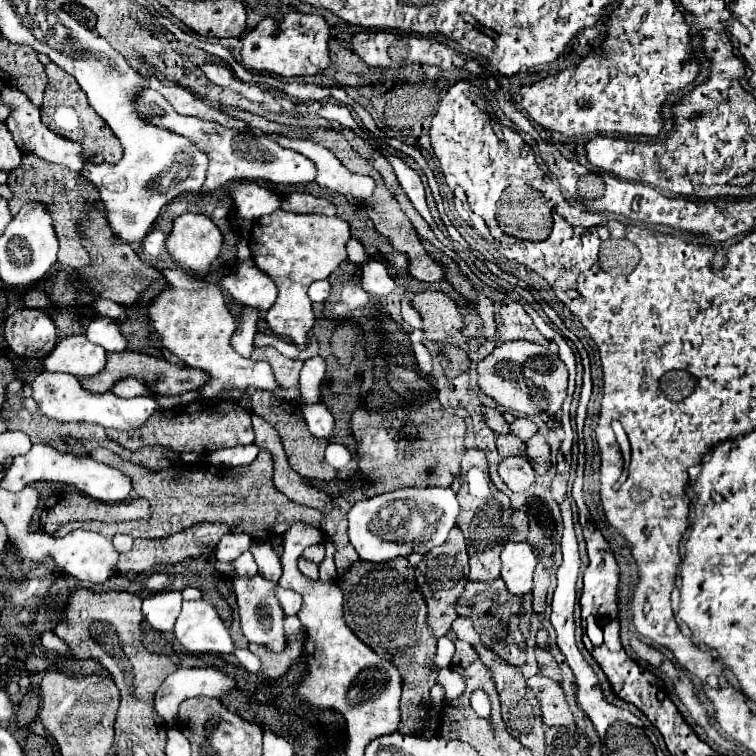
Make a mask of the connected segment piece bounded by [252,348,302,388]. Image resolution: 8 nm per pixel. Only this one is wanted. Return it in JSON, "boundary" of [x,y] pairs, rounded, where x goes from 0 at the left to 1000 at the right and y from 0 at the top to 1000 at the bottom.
{"boundary":[[[339,460],[333,466],[333,474],[336,476],[352,476],[360,484],[365,505],[373,513],[394,511],[394,495],[397,495],[397,487],[399,487],[397,476],[384,476],[373,468],[368,468],[362,460]]]}

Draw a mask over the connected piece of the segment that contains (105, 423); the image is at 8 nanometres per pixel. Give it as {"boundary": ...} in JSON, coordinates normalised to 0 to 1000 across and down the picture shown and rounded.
{"boundary":[[[53,492],[48,503],[42,505],[42,526],[50,532],[53,545],[69,556],[77,558],[122,558],[135,566],[151,566],[151,569],[172,569],[172,566],[188,566],[193,556],[212,542],[209,532],[201,526],[159,526],[148,519],[138,521],[119,521],[108,516],[106,505],[93,495],[79,492]]]}

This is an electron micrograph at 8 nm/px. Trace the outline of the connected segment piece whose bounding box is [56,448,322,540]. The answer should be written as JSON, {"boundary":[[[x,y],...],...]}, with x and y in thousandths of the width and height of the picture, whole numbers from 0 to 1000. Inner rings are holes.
{"boundary":[[[140,593],[124,595],[122,606],[148,619],[156,619],[167,630],[172,630],[177,640],[177,651],[198,664],[201,683],[196,688],[175,688],[175,690],[156,690],[156,693],[93,690],[82,701],[77,701],[74,709],[108,698],[122,704],[135,704],[140,712],[148,712],[151,706],[159,706],[159,704],[175,712],[222,712],[259,690],[296,690],[302,693],[307,704],[323,704],[333,714],[360,714],[362,709],[376,706],[392,690],[405,690],[418,698],[426,690],[426,680],[421,675],[392,667],[362,646],[360,603],[354,595],[344,595],[339,608],[328,616],[286,619],[272,614],[259,619],[220,619],[212,624],[204,624],[177,611],[167,611]]]}

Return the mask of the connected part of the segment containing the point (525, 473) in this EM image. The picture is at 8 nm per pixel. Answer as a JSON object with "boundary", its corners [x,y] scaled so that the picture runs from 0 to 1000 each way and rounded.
{"boundary":[[[669,606],[669,608],[664,608],[661,616],[659,616],[659,627],[677,651],[698,648],[709,635],[709,624],[696,606]]]}

